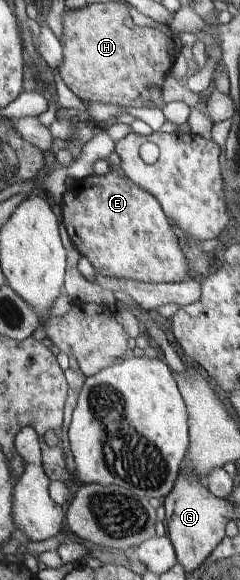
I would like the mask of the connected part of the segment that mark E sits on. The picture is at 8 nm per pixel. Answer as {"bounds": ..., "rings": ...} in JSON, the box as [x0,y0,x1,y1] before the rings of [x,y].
{"bounds":[61,165,188,284],"rings":[[[113,165],[112,171],[106,175],[94,173],[75,181],[64,194],[61,209],[65,226],[77,251],[93,263],[98,273],[115,277],[121,283],[129,279],[147,284],[184,282],[188,279],[188,260],[160,200],[128,178],[122,167]]]}

